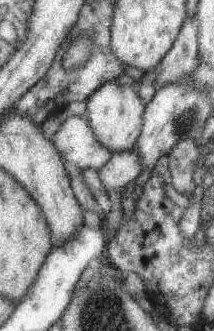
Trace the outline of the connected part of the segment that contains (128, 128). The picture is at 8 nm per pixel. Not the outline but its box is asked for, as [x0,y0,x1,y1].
[85,80,144,152]

